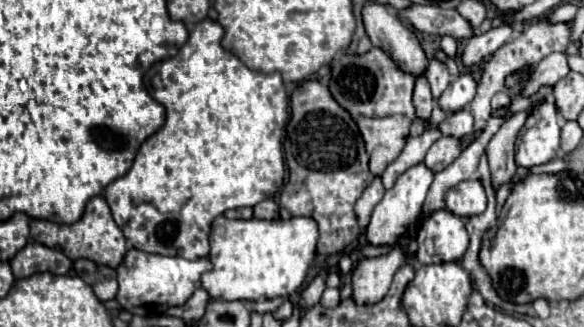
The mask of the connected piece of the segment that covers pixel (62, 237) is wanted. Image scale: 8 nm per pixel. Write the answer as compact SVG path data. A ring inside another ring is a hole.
M103 195L93 197L87 203L87 209L83 213L83 217L71 225L57 225L57 223L49 223L43 219L31 219L31 237L37 243L43 243L47 247L55 247L61 249L69 259L91 259L99 265L107 265L107 267L117 267L127 251L127 241L121 233L121 229L115 225L109 205L103 199Z

